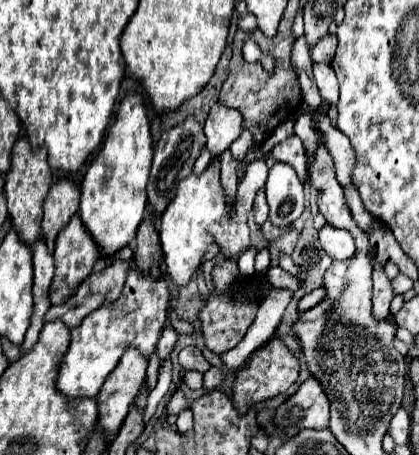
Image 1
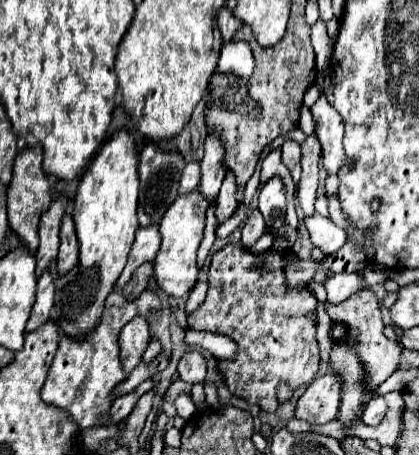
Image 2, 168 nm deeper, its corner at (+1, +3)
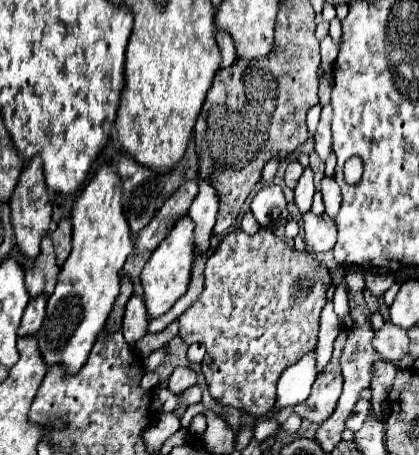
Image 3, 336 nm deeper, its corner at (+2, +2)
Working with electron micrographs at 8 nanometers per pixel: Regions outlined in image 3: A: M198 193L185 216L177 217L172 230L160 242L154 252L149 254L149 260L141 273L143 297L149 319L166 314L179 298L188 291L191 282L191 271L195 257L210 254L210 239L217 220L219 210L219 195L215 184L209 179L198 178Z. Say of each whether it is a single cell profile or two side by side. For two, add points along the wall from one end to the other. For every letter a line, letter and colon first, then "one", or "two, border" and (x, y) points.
A: two, border (187, 213), (194, 225), (195, 256)

